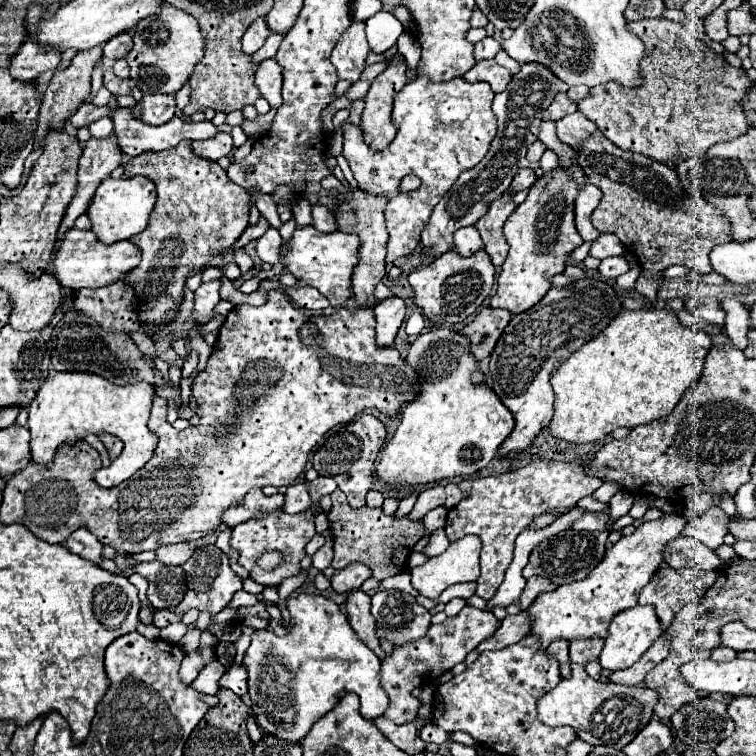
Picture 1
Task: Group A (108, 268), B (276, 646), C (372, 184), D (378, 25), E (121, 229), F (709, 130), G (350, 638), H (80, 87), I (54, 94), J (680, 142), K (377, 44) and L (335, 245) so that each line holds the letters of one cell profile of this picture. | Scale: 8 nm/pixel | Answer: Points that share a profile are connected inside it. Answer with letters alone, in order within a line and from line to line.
A
B G
C
D K
E
F J
H I
L

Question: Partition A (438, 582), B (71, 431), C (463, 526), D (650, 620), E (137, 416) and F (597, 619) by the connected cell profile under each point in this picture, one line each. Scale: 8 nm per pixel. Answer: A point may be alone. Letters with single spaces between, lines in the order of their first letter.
A
B E
C
D
F

